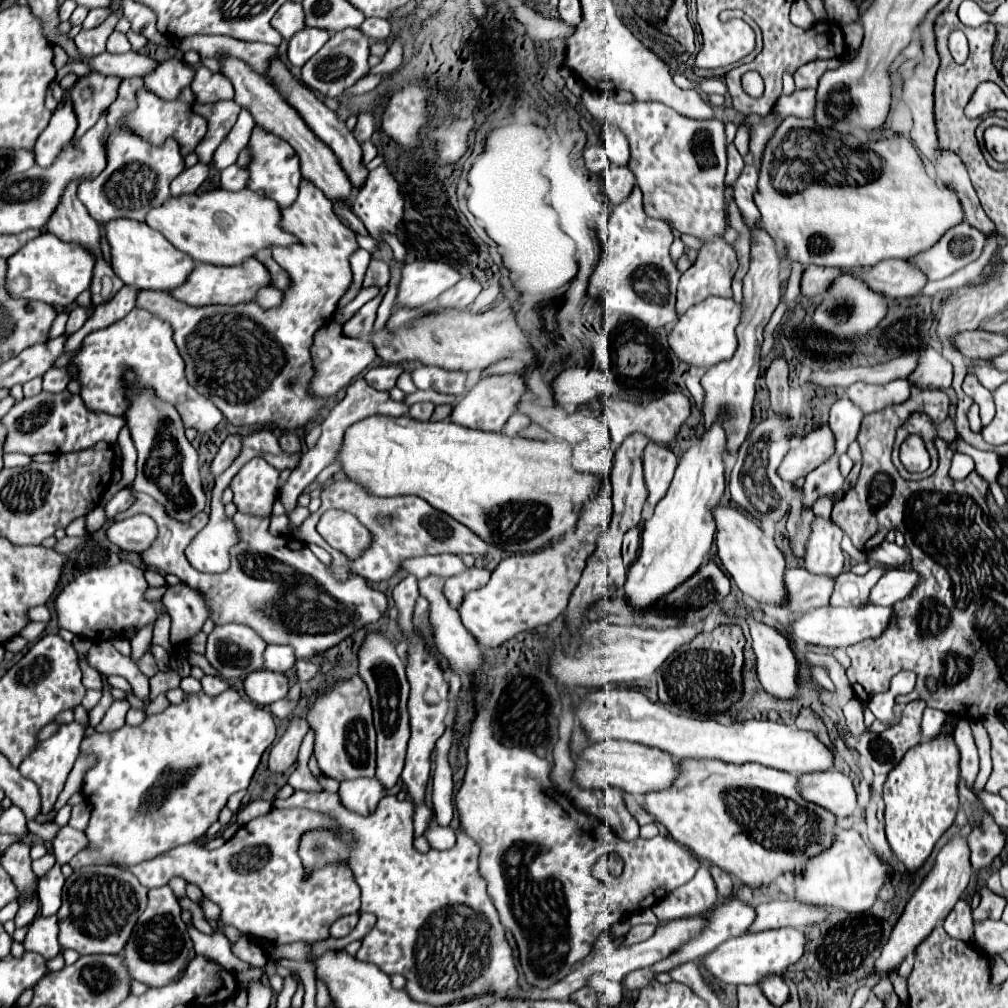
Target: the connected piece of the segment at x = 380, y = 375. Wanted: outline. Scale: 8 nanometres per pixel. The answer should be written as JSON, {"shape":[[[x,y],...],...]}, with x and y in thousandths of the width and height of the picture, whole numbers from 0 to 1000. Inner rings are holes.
{"shape":[[[379,362],[379,364],[369,364],[361,376],[371,384],[371,386],[377,386],[377,388],[387,388],[395,374],[401,370],[401,366],[397,362]]]}

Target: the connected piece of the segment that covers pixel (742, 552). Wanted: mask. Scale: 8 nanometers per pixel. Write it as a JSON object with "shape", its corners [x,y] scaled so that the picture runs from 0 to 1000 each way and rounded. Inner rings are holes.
{"shape":[[[712,501],[710,507],[706,507],[708,519],[710,519],[710,543],[712,553],[718,561],[718,564],[724,568],[732,584],[752,596],[762,600],[774,600],[780,594],[778,584],[778,551],[768,541],[768,537],[738,509],[734,509],[726,501]]]}

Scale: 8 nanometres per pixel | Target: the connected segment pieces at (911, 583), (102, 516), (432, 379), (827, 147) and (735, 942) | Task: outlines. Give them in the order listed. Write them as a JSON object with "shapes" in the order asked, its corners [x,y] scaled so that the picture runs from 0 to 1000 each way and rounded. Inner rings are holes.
{"shapes":[[[[881,564],[873,572],[869,582],[863,586],[861,598],[863,600],[883,602],[889,596],[893,596],[899,590],[903,590],[909,580],[911,580],[911,570],[907,566],[901,566],[901,564]]],[[[101,501],[93,503],[93,505],[87,509],[85,521],[87,521],[87,527],[95,527],[95,525],[99,525],[99,523],[105,521],[105,509],[103,509],[103,503],[101,503]]],[[[413,362],[409,368],[409,378],[415,386],[431,386],[442,392],[460,392],[462,370],[442,368],[438,364]]],[[[780,116],[764,136],[764,142],[760,142],[752,174],[754,178],[748,201],[754,209],[754,217],[750,225],[758,227],[768,239],[776,241],[782,259],[792,259],[796,263],[808,261],[817,265],[845,267],[845,265],[865,265],[877,257],[903,257],[913,249],[925,245],[944,223],[956,217],[952,199],[946,193],[946,189],[942,189],[940,186],[933,186],[929,180],[921,176],[915,158],[911,156],[905,140],[899,136],[853,142],[845,134],[835,134],[833,130],[810,126],[806,118]],[[804,172],[827,172],[827,182],[857,182],[857,184],[849,186],[812,184],[806,182]],[[808,235],[815,235],[821,247],[815,251],[808,249],[806,247]]],[[[776,920],[776,922],[764,922],[764,924],[754,924],[754,926],[740,926],[728,932],[722,932],[714,939],[710,939],[704,947],[698,947],[692,957],[698,957],[698,961],[714,971],[716,975],[752,975],[758,971],[762,965],[772,965],[776,967],[782,957],[790,955],[798,947],[798,926],[794,922],[786,920]]]]}

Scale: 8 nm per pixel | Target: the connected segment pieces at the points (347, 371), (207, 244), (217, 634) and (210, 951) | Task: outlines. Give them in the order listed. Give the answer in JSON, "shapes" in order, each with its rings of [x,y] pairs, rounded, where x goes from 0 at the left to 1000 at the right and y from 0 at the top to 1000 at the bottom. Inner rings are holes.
{"shapes":[[[[332,318],[323,320],[323,324],[317,324],[315,330],[312,332],[312,340],[308,344],[310,350],[310,360],[312,360],[312,376],[306,382],[306,388],[313,394],[329,394],[333,392],[339,384],[343,384],[349,376],[353,376],[371,356],[373,348],[367,338],[343,334],[339,323]]],[[[212,188],[206,191],[187,191],[187,193],[179,193],[173,195],[169,193],[169,197],[161,203],[161,205],[153,205],[153,209],[149,209],[149,213],[145,213],[145,223],[151,225],[153,229],[161,231],[175,247],[183,249],[185,253],[188,253],[192,259],[196,261],[208,261],[208,263],[238,263],[242,257],[252,255],[256,249],[268,245],[268,243],[280,243],[286,245],[290,241],[294,241],[294,235],[280,229],[278,227],[278,207],[270,197],[264,197],[262,193],[258,193],[256,189],[222,189],[222,188]]],[[[214,620],[204,636],[204,654],[208,660],[216,666],[220,674],[242,674],[250,666],[260,664],[260,648],[264,644],[264,638],[252,630],[252,626],[244,620]]],[[[188,916],[188,918],[187,918],[187,928],[188,928],[188,932],[192,934],[194,945],[204,947],[204,949],[216,953],[222,961],[234,965],[234,963],[242,963],[242,961],[248,959],[248,957],[244,957],[242,953],[238,953],[238,951],[234,951],[234,949],[230,947],[228,938],[226,938],[226,932],[220,930],[218,926],[202,928],[202,926],[198,926],[198,924]]]]}

